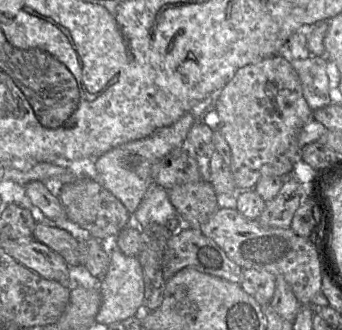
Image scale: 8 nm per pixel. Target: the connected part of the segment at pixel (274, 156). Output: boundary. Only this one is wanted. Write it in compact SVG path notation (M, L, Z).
M274 56L239 69L221 90L214 109L220 119L218 130L231 149L231 173L238 192L254 189L262 176L292 175L294 164L302 157L299 136L313 111L303 96L300 78L287 59Z

